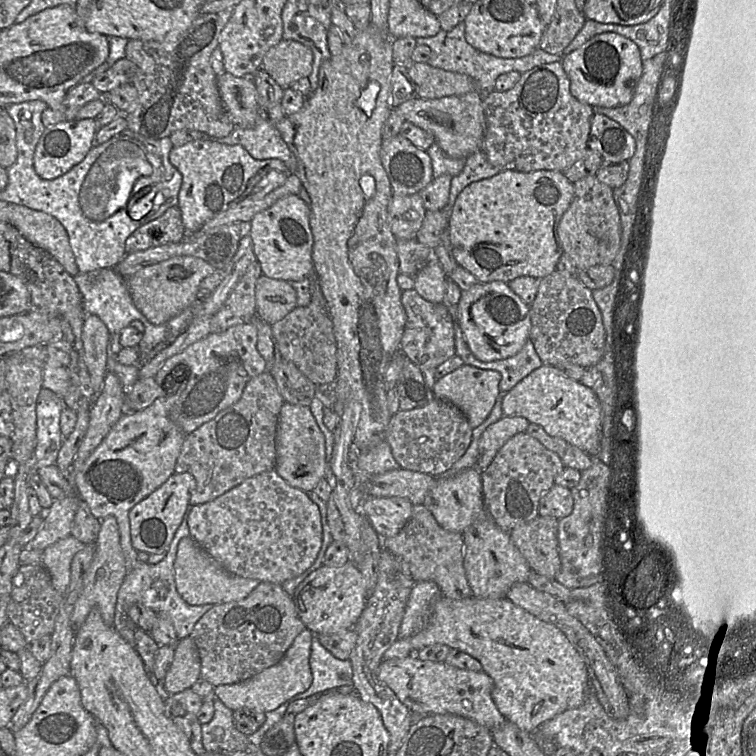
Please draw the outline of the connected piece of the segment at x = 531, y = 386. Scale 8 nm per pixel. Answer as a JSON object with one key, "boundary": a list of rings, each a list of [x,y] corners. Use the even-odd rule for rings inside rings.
{"boundary":[[[542,365],[518,382],[502,399],[503,415],[523,417],[552,436],[596,456],[601,440],[600,405],[589,387],[566,376],[558,368]]]}

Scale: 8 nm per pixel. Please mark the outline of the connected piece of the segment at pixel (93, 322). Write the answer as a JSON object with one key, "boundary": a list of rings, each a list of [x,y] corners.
{"boundary":[[[87,314],[83,323],[82,342],[84,361],[89,371],[94,389],[94,400],[97,399],[106,375],[109,346],[112,334],[105,323],[95,314]]]}

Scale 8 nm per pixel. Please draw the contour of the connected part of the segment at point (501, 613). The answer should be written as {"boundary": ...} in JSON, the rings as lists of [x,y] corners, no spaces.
{"boundary":[[[440,596],[432,606],[432,613],[424,628],[418,633],[397,640],[385,653],[384,660],[404,658],[411,652],[433,645],[447,645],[477,659],[482,670],[493,680],[492,699],[504,718],[522,731],[533,733],[543,723],[560,713],[581,706],[587,695],[587,672],[577,650],[555,627],[549,625],[506,597],[499,599],[468,597],[453,600]]]}

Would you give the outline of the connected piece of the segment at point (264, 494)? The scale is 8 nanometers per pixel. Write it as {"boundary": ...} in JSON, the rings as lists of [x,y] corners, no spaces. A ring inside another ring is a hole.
{"boundary":[[[274,470],[245,480],[222,496],[190,507],[186,515],[189,536],[224,570],[260,583],[282,585],[315,562],[323,542],[324,525],[319,507],[308,493],[293,488]]]}

